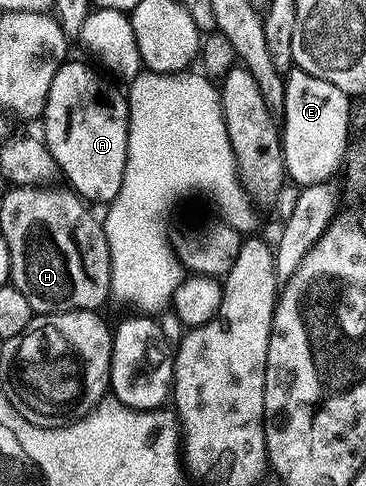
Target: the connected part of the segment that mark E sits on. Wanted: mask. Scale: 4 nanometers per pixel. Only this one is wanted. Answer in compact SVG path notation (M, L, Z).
M290 70L284 76L285 109L280 124L281 148L285 158L286 176L298 188L332 180L337 170L341 171L345 151L349 143L350 96L343 89L311 77L305 71Z

